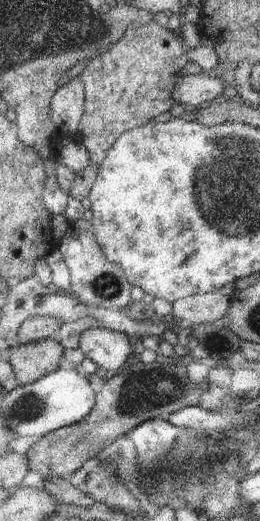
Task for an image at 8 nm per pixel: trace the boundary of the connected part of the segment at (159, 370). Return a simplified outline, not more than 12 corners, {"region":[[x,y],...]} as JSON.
{"region":[[135,362],[105,381],[83,421],[25,452],[67,480],[147,420],[199,405],[187,367]]}

